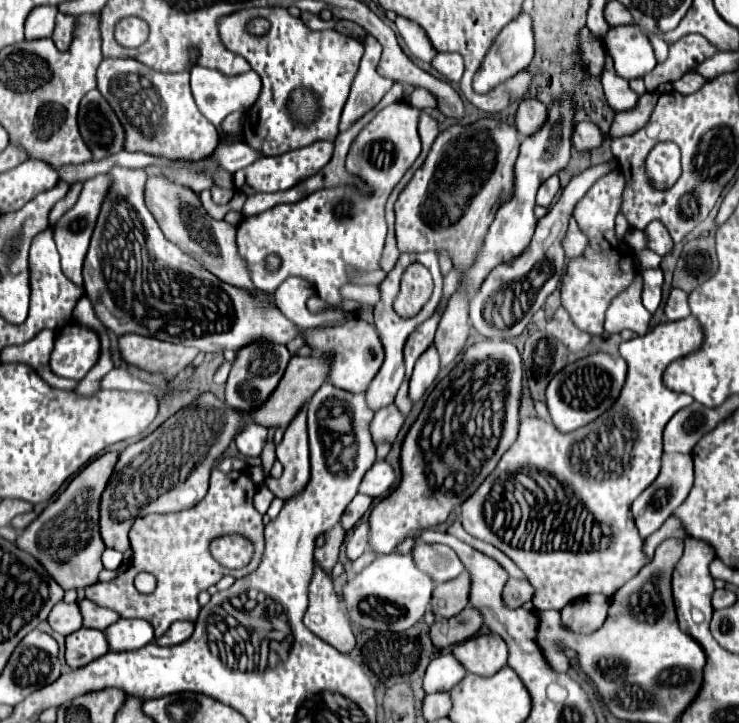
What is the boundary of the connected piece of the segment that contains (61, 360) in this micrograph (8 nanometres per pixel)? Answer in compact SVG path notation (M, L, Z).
M75 321L57 331L51 369L67 379L81 381L99 357L99 337Z

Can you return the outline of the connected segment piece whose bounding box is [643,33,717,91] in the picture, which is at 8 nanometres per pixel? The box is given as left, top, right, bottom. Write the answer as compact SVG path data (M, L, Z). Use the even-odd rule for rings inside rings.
M689 33L689 35L681 37L677 43L671 45L667 61L663 65L657 65L651 73L647 73L643 77L647 91L655 91L663 83L677 81L689 69L703 63L713 53L717 53L715 47L699 33Z

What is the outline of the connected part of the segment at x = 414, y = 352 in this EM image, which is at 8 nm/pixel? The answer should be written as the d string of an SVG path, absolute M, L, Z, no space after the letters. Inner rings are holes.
M441 313L429 317L427 321L423 321L407 339L405 343L405 377L409 379L411 377L411 371L413 371L413 365L415 361L421 357L421 353L431 345L433 341L433 335L435 335L435 329L437 329L437 323L441 319Z

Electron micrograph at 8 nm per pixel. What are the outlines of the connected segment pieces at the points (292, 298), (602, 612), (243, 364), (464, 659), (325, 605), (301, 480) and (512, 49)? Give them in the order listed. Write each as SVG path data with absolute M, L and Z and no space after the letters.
M289 277L287 281L283 281L279 285L279 289L275 291L275 305L279 307L279 311L289 317L293 323L297 323L301 329L309 329L309 327L323 327L323 325L331 325L331 323L339 323L343 321L345 313L341 311L323 311L323 313L309 313L307 311L307 299L315 295L315 289L299 277Z
M589 595L571 601L561 609L563 627L571 633L593 633L607 619L609 599L605 595Z
M255 341L255 345L245 345L241 351L237 351L227 385L225 385L225 401L239 411L251 411L267 401L267 397L273 393L275 385L283 377L283 371L289 363L291 355L285 345L275 345L271 341Z
M477 635L453 647L453 657L467 669L467 673L479 677L491 677L507 665L507 645L495 635Z
M315 565L309 585L309 609L303 623L313 635L335 647L339 653L351 653L355 647L355 635L343 611L341 599L333 591L331 579L319 565Z
M303 405L287 425L283 441L277 445L277 459L283 463L283 475L279 479L267 479L267 485L275 497L289 499L299 493L310 479L307 405Z
M519 15L517 19L513 19L509 25L503 27L503 31L499 33L499 37L493 41L491 49L487 51L487 57L483 59L483 65L477 69L475 79L473 79L473 89L477 93L487 93L491 91L495 85L501 85L503 81L507 81L511 75L515 75L517 71L523 71L535 53L535 45L533 45L533 29L531 29L531 17L529 15Z

